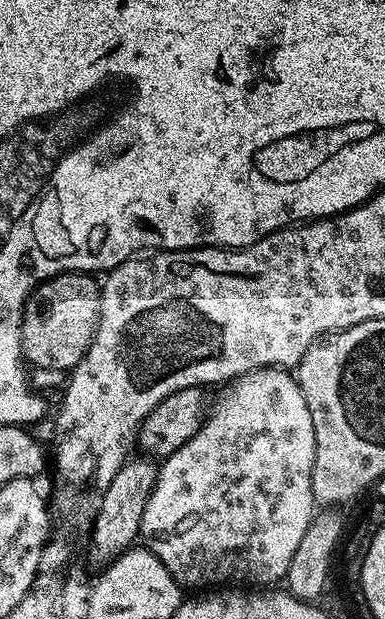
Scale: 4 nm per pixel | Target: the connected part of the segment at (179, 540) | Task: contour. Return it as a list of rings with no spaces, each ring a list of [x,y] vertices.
[[[260,367],[257,371],[248,371],[247,374],[230,380],[222,391],[223,396],[216,401],[211,416],[207,415],[194,428],[194,434],[179,447],[178,451],[162,460],[139,526],[139,539],[142,546],[157,556],[161,565],[165,565],[165,569],[183,589],[187,587],[219,589],[224,585],[275,585],[278,584],[275,583],[278,579],[279,582],[286,580],[293,555],[297,553],[297,547],[301,545],[301,537],[305,537],[305,529],[309,529],[317,511],[317,500],[311,488],[311,474],[315,460],[313,417],[309,417],[309,405],[305,405],[305,397],[299,388],[298,378],[287,369]]]

